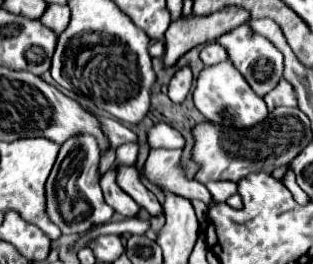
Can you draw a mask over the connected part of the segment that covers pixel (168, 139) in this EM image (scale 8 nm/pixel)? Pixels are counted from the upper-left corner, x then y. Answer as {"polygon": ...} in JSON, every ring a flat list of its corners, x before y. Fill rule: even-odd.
{"polygon":[[154,124,148,132,148,142,152,148,184,148,182,134,168,124]]}

